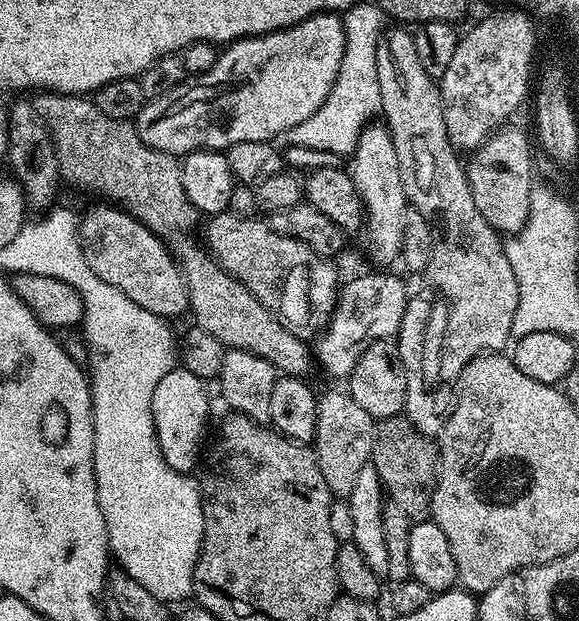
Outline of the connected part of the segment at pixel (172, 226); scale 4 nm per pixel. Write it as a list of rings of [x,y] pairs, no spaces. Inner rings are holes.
[[[38,92],[33,95],[32,105],[39,118],[46,123],[46,131],[50,133],[50,141],[54,144],[54,155],[58,161],[58,172],[74,186],[82,190],[91,190],[94,194],[103,194],[103,199],[117,204],[127,214],[145,224],[153,234],[168,243],[178,266],[182,269],[182,277],[186,279],[186,300],[189,313],[194,313],[193,325],[204,332],[216,336],[223,347],[231,350],[247,350],[272,364],[275,371],[286,376],[306,376],[312,366],[312,350],[298,335],[288,332],[284,324],[277,322],[273,316],[236,280],[224,267],[219,266],[201,245],[198,246],[189,238],[190,229],[200,222],[198,209],[188,200],[184,192],[184,184],[180,173],[180,162],[175,155],[165,154],[151,146],[143,146],[137,130],[130,122],[112,120],[101,114],[94,107],[89,97],[77,94],[55,94]]]

